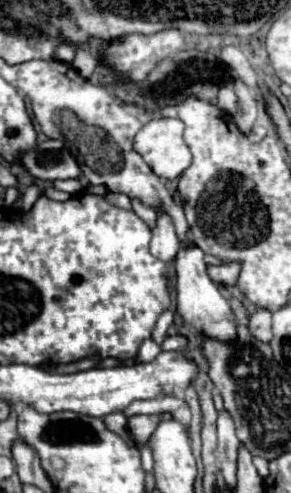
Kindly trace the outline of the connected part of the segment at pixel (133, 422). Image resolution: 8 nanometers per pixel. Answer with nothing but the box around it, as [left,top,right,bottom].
[128,413,170,445]

